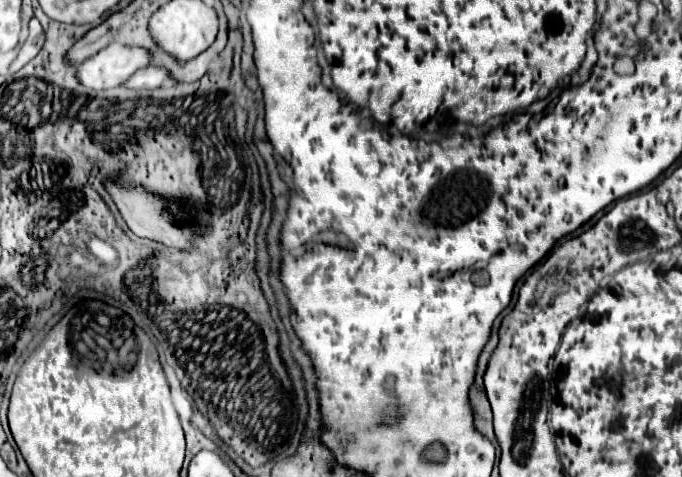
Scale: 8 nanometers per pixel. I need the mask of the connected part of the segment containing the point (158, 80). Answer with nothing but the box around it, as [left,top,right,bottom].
[125,66,171,90]

